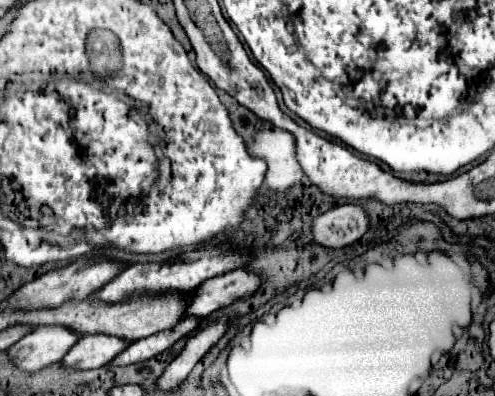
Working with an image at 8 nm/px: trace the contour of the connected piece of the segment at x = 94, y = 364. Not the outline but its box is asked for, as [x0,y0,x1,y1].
[63,336,127,370]

